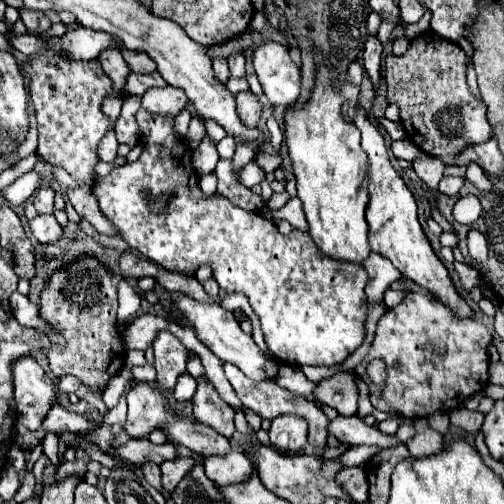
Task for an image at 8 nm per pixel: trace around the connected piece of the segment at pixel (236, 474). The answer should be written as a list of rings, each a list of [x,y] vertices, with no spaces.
[[[232,450],[232,454],[224,458],[214,458],[214,456],[204,458],[204,468],[206,468],[206,476],[218,488],[244,482],[252,474],[252,464],[242,452],[236,452],[236,450]]]

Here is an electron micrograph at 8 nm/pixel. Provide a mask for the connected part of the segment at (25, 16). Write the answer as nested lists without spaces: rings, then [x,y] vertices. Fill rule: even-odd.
[[[20,10],[20,20],[24,22],[26,30],[30,34],[44,34],[50,30],[50,20],[46,18],[44,12],[34,12],[34,10]]]

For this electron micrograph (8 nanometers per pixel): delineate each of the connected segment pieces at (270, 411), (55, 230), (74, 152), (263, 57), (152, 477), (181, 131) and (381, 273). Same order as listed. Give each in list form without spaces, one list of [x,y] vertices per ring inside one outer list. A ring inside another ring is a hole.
[[[224,364],[224,370],[226,370],[226,378],[228,378],[228,382],[232,384],[234,392],[238,394],[238,398],[240,398],[248,408],[252,408],[256,414],[260,414],[260,418],[264,418],[264,420],[274,420],[276,416],[282,416],[282,414],[300,414],[300,416],[304,416],[304,418],[308,420],[308,426],[310,426],[308,442],[310,442],[314,448],[318,448],[318,450],[324,450],[324,448],[326,448],[326,434],[328,434],[326,426],[328,426],[328,418],[324,416],[324,412],[322,412],[316,404],[308,402],[304,396],[292,394],[292,392],[288,392],[286,388],[280,388],[280,386],[274,384],[274,382],[250,382],[250,380],[248,380],[236,366],[232,366],[232,364]]]
[[[38,214],[36,218],[30,220],[30,230],[40,244],[54,244],[62,238],[62,228],[54,216]]]
[[[48,50],[34,54],[32,60],[24,64],[24,68],[32,78],[30,90],[38,120],[38,156],[42,156],[52,166],[64,168],[72,178],[84,182],[80,190],[68,192],[70,204],[98,232],[116,236],[116,230],[108,226],[104,214],[96,210],[96,198],[92,198],[92,170],[98,162],[96,148],[110,128],[110,120],[102,114],[100,104],[106,96],[116,96],[112,94],[112,82],[108,82],[108,76],[104,74],[100,62],[64,62],[64,58],[48,54]]]
[[[262,42],[252,52],[256,76],[272,106],[290,106],[300,96],[300,70],[290,60],[288,48],[278,42]]]
[[[146,462],[144,468],[142,468],[142,472],[144,472],[144,478],[146,478],[160,494],[168,496],[168,492],[162,488],[162,482],[160,482],[160,468],[158,468],[154,462]]]
[[[182,110],[178,116],[176,116],[176,120],[174,120],[174,126],[176,126],[176,130],[174,130],[174,134],[178,134],[180,138],[184,138],[186,136],[186,130],[188,130],[188,122],[190,122],[190,112],[188,110]]]
[[[370,252],[370,256],[364,260],[362,266],[368,272],[368,284],[366,284],[368,300],[370,302],[380,302],[384,298],[384,292],[386,292],[388,284],[398,280],[400,272],[394,268],[394,264],[388,258],[384,258],[376,252]]]

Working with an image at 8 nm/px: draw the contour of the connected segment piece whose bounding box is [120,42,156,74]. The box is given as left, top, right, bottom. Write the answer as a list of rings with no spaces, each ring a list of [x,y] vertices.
[[[120,42],[120,46],[122,46],[122,56],[124,56],[124,60],[128,62],[128,66],[130,66],[132,72],[150,74],[150,72],[156,70],[156,62],[154,62],[148,54],[136,52],[136,50],[128,50],[128,48],[124,48],[122,42]]]

